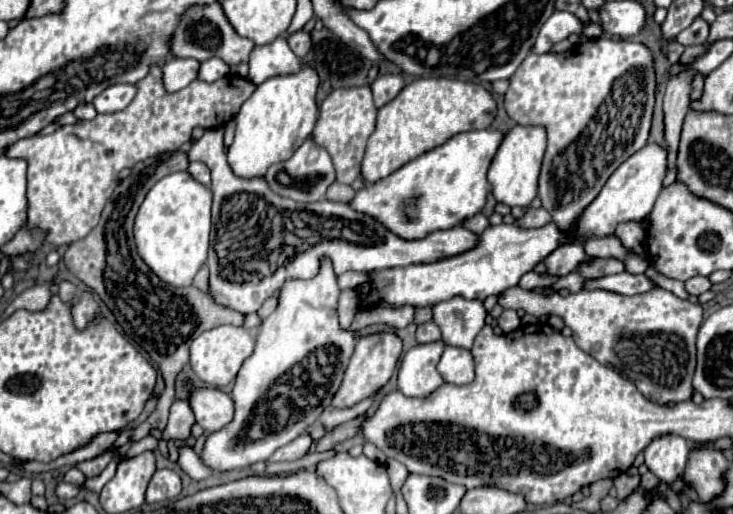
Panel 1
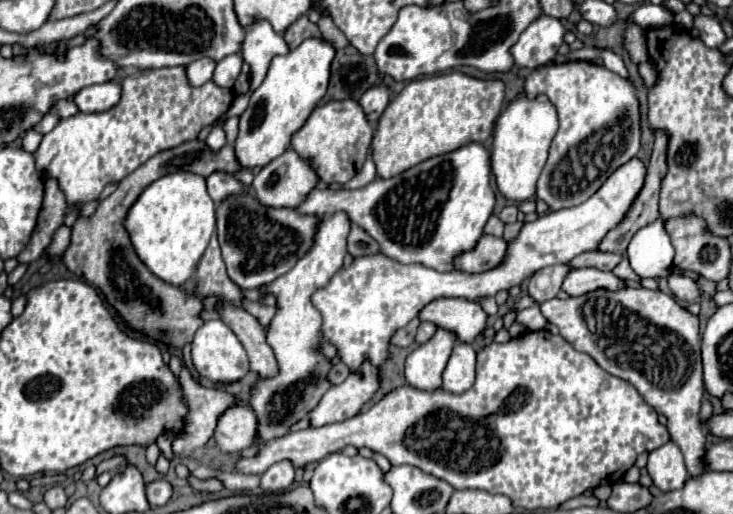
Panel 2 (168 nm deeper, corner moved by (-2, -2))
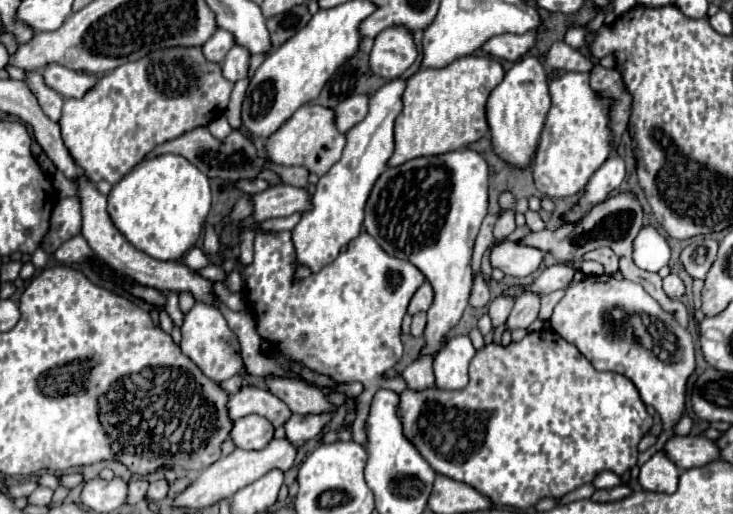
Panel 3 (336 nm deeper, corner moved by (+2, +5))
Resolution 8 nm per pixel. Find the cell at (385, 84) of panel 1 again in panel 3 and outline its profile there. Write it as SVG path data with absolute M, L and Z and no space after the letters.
M354 95L342 101L338 109L334 109L334 125L340 133L346 133L346 129L354 127L366 117L368 111L368 97L366 95Z

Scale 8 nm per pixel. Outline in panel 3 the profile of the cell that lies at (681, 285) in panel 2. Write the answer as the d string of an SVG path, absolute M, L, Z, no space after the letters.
M670 273L668 277L664 277L662 279L664 281L664 293L670 297L670 299L680 299L682 295L684 295L684 283L682 283L682 279L678 277L678 275L674 275L674 273Z

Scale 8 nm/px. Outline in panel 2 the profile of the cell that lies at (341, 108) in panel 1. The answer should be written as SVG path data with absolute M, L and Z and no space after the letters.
M330 100L328 104L318 106L306 124L292 136L292 150L302 158L314 158L314 168L322 182L346 184L362 170L372 138L374 128L356 100Z

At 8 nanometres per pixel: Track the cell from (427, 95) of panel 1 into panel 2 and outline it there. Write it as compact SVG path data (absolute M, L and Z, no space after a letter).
M462 72L412 80L394 96L378 120L372 140L372 160L378 176L398 176L428 158L452 152L468 142L484 142L502 112L502 102L504 84L500 80L476 80Z

